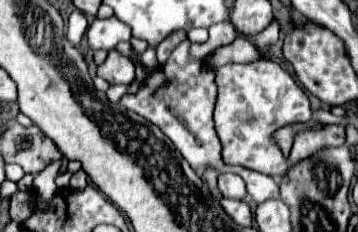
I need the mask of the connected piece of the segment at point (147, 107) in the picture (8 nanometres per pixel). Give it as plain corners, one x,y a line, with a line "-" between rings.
184,41
182,47
178,45
176,51
168,59
168,67
162,65
158,67
140,87
138,93
134,95
124,95
120,99
120,105
126,109
142,115
174,143
174,147
182,153
182,157
190,163
190,167
196,171
200,179
204,179
204,173
208,169
216,169
218,175
224,173
236,173
244,179
248,195
254,199
254,203
262,203
270,197
278,197
278,183
272,177
258,175
256,171
246,171
244,167
230,167
222,163
220,157
220,139
214,129
214,105
216,105
216,95
218,95
218,85
216,85
216,69
206,61
206,59
196,59
190,55
190,41

